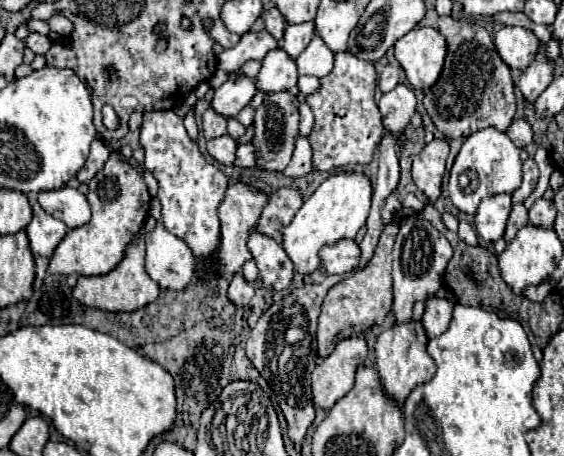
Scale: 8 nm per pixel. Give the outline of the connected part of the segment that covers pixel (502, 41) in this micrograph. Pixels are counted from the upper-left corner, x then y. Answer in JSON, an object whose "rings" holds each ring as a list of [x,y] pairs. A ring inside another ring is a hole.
{"rings":[[[501,27],[495,33],[495,47],[499,51],[499,57],[517,71],[525,71],[535,59],[535,53],[539,49],[539,39],[533,35],[533,31],[523,27]]]}

